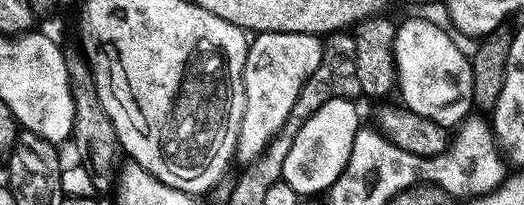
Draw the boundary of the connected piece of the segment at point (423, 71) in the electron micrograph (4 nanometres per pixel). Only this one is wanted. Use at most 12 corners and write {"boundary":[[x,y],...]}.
{"boundary":[[416,16],[394,38],[403,107],[443,128],[473,111],[472,61]]}

